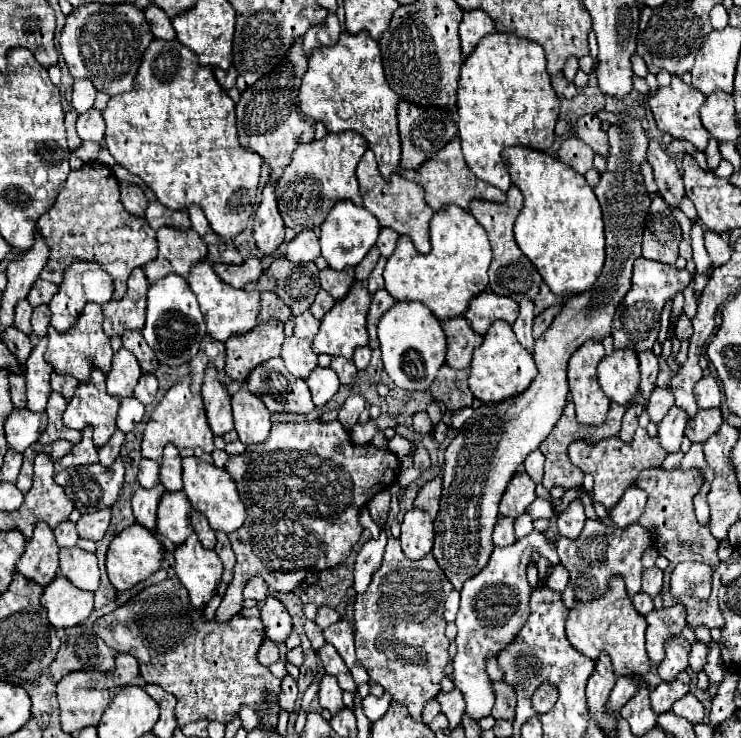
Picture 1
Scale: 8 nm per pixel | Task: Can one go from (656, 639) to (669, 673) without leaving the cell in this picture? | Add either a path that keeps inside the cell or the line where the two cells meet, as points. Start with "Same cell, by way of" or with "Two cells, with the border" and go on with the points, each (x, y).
Two cells, with the border (655, 666), (659, 665), (664, 660), (664, 655), (666, 654), (665, 646), (668, 642), (668, 639), (676, 638), (677, 636), (681, 635)

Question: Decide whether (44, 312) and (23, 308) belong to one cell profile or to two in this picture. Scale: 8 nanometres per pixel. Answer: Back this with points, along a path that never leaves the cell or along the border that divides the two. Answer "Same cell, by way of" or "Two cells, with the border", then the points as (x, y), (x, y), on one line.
Two cells, with the border (33, 337), (34, 332), (31, 324), (31, 316), (34, 309)

